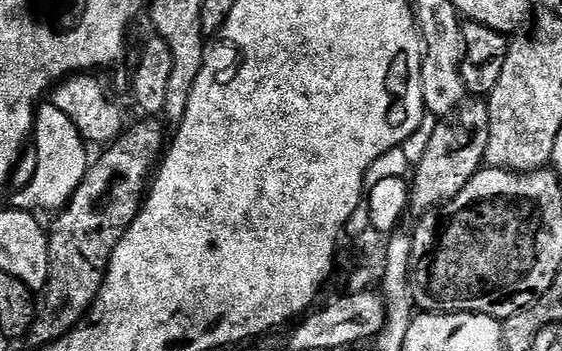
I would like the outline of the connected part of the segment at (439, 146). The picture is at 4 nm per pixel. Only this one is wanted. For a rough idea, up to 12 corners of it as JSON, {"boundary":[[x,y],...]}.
{"boundary":[[467,98],[431,129],[411,212],[450,203],[484,166],[490,109]]}

